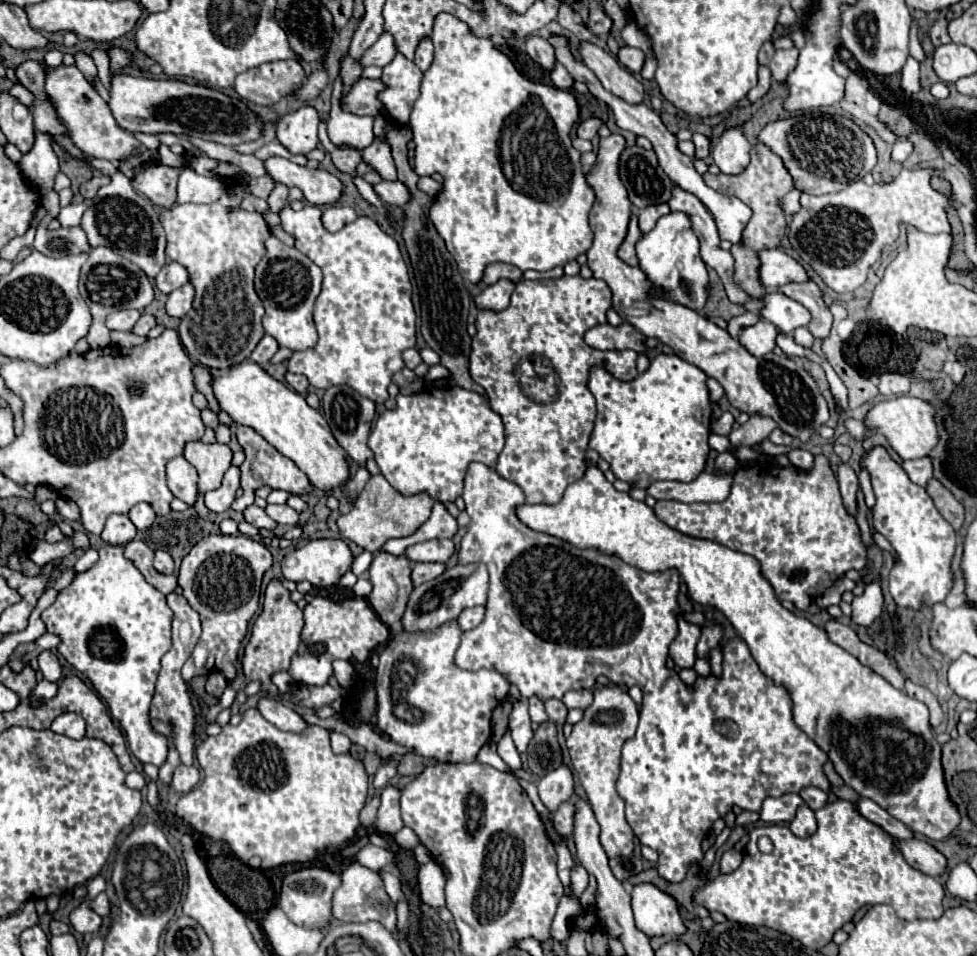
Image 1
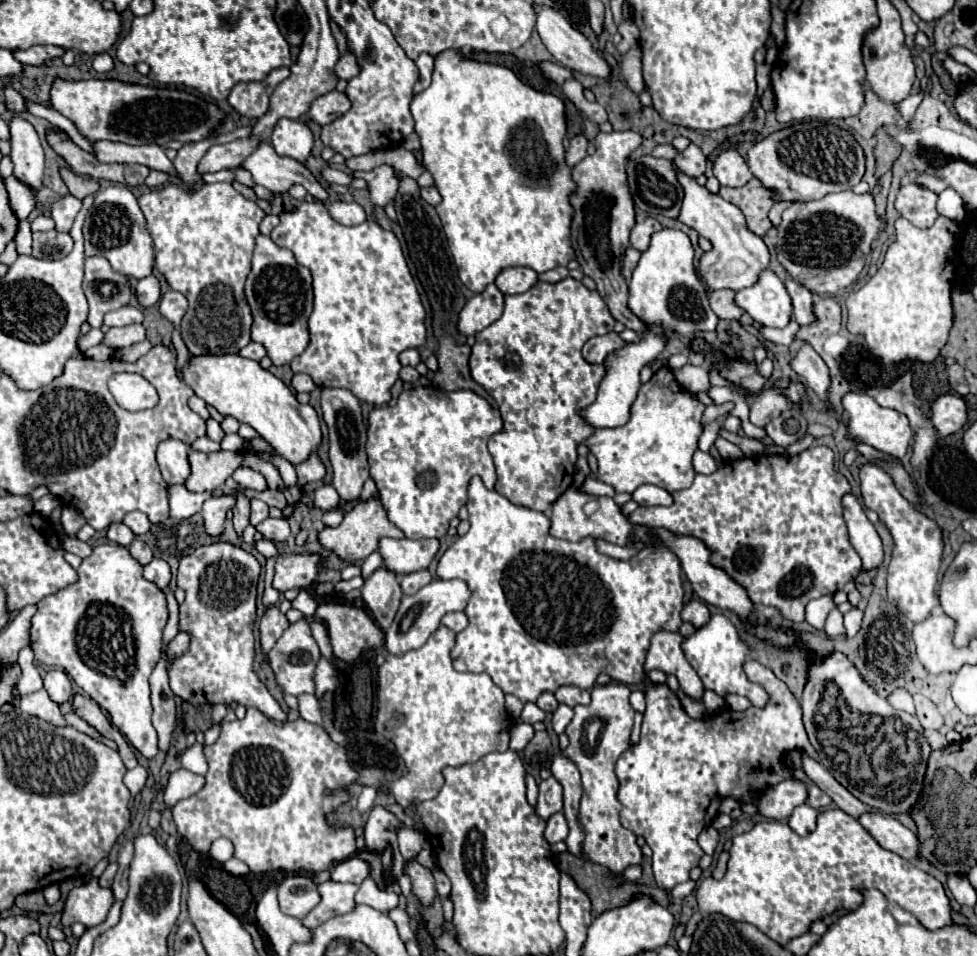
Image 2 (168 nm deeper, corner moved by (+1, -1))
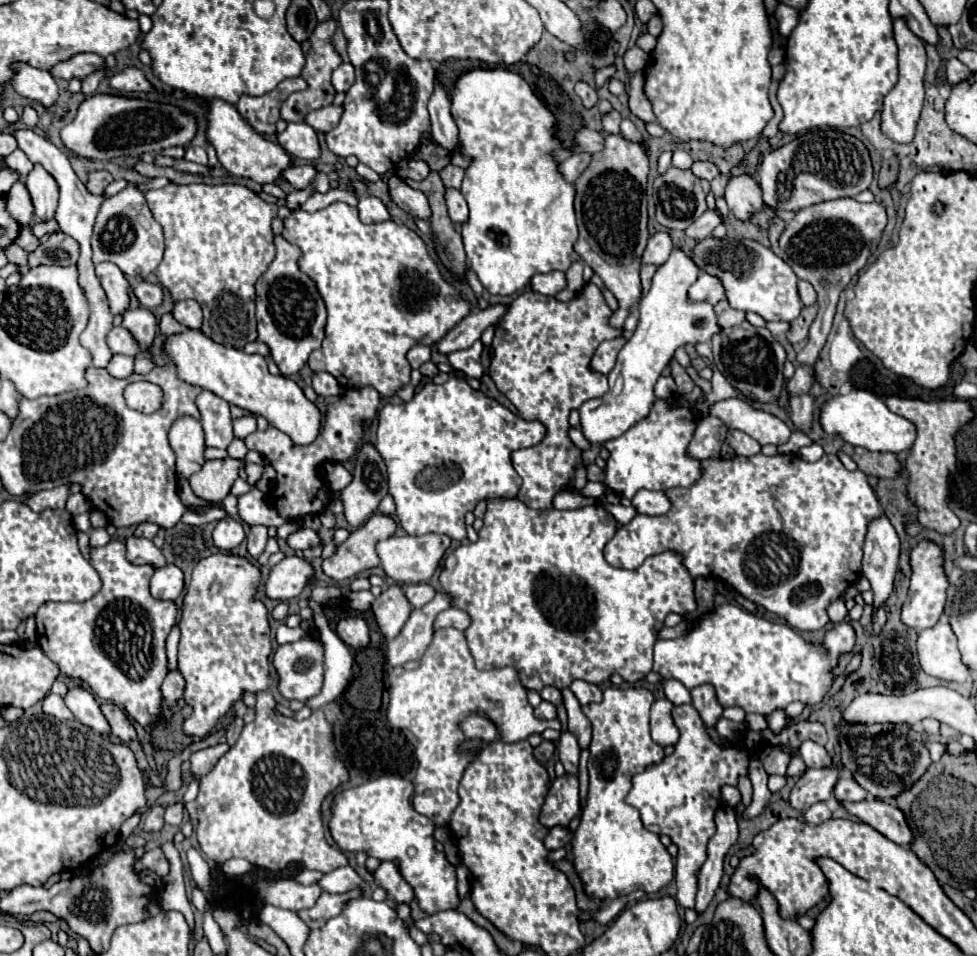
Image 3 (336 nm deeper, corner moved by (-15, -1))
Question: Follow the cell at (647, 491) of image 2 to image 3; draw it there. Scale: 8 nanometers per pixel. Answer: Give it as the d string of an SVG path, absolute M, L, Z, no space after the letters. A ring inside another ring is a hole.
M640 489L632 497L632 505L636 507L638 513L644 515L662 515L672 507L672 501L664 491L650 491L650 489Z

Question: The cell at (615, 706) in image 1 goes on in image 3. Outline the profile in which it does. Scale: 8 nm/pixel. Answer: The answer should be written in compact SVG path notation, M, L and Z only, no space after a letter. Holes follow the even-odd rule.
M608 687L600 703L582 705L584 715L592 723L590 787L580 825L572 839L572 851L574 867L586 893L598 899L622 897L636 889L654 893L674 879L674 863L660 837L646 831L638 811L626 803L632 775L664 757L664 749L650 737L648 711L652 703L654 695L644 687Z

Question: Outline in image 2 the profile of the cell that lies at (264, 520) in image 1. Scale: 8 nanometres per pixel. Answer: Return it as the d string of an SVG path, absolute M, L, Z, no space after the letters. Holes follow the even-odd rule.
M264 519L258 527L256 527L266 539L270 541L286 541L290 537L290 525L286 519Z

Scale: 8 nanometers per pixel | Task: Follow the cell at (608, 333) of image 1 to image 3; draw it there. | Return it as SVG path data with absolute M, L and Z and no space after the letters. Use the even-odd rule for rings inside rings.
M616 337L616 339L610 339L610 341L600 343L598 349L594 351L594 357L590 361L590 367L594 371L600 371L600 373L608 375L608 371L612 371L614 363L616 363L616 355L624 347L624 343L626 343L624 337Z

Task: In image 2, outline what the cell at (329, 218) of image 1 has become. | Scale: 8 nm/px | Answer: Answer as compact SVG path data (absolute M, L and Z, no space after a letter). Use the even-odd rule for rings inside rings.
M334 201L334 203L328 205L328 209L330 209L332 219L342 223L342 225L360 225L360 223L366 221L364 209L358 203L354 203L354 201L350 201L350 203Z

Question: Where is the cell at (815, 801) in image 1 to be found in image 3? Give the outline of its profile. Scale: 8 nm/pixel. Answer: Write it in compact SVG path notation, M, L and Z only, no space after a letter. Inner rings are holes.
M850 777L850 779L838 779L836 787L834 787L834 797L836 801L864 801L866 799L866 791Z

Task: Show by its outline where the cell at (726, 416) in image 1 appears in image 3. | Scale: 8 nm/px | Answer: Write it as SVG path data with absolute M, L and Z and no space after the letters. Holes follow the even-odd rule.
M726 399L710 405L710 415L722 419L730 429L744 431L760 445L780 445L792 435L790 427L778 417L750 407L744 399Z

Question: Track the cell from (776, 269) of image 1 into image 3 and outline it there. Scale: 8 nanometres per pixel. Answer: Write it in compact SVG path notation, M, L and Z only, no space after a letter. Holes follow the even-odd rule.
M700 273L698 281L690 287L690 299L692 301L708 301L716 305L720 299L726 297L726 289L722 285L722 279L710 273Z

